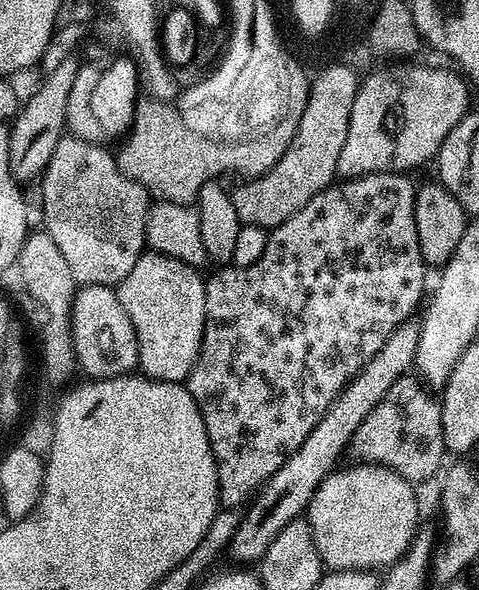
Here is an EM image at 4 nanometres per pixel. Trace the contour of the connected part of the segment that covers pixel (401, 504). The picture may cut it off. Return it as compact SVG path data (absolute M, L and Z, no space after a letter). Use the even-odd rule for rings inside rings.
M351 462L348 468L343 467L336 467L319 483L315 497L311 499L305 513L305 519L313 534L313 542L317 546L317 554L328 569L337 572L386 569L407 552L421 524L419 500L411 489L414 488L412 481L406 480L392 468L383 468L379 464Z

